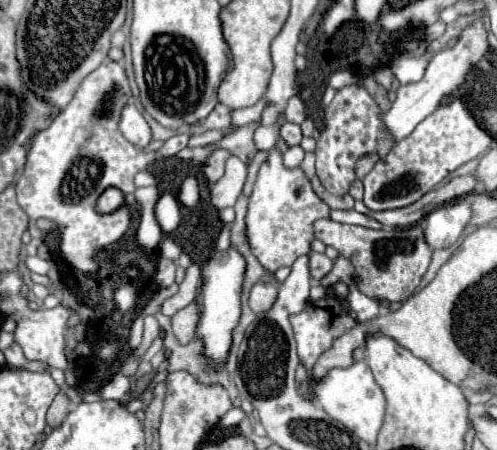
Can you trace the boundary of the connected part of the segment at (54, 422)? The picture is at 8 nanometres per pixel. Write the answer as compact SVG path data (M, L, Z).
M61 392L55 400L53 400L53 404L51 404L51 408L49 408L49 412L47 412L47 424L49 426L59 426L61 422L63 422L63 418L67 416L67 412L69 412L69 398Z

